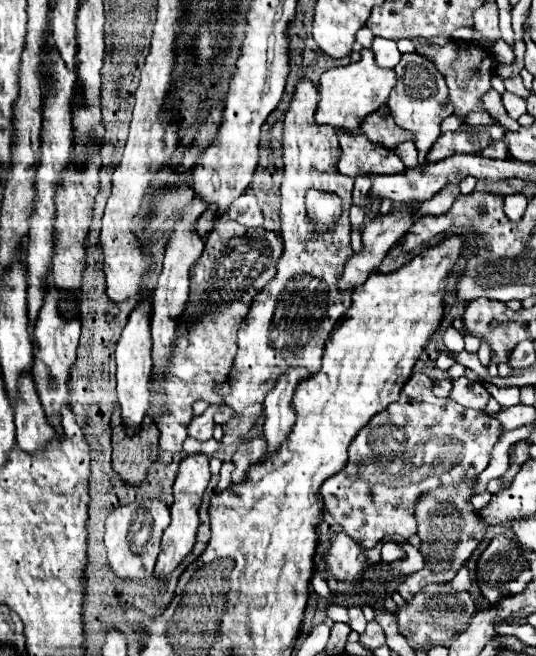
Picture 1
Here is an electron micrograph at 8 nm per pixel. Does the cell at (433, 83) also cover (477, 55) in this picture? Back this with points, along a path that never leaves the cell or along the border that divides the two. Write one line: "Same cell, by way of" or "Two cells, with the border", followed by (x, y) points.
Two cells, with the border (415, 52), (429, 59), (441, 73), (441, 76), (444, 77), (448, 86), (449, 100), (454, 108), (453, 114)

